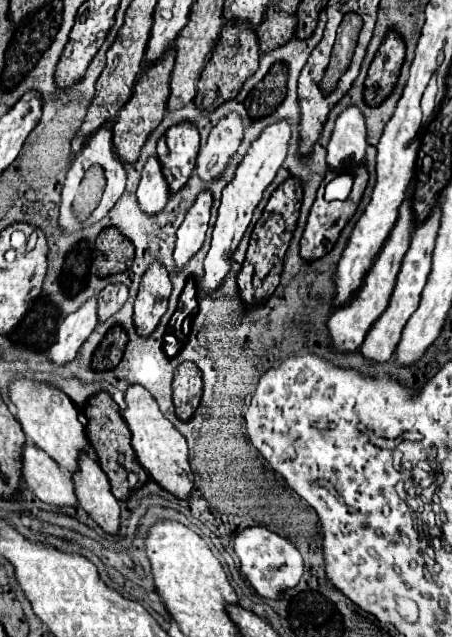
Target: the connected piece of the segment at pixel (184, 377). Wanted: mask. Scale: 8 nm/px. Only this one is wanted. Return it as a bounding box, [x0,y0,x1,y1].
[173,361,203,421]

